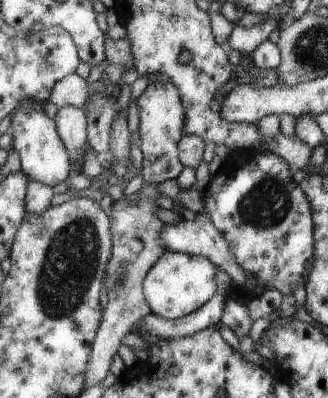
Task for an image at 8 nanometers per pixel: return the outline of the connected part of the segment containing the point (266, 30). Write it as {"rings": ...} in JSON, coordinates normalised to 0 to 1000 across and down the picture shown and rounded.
{"rings":[[[814,40],[802,53],[759,68],[753,73],[713,68],[701,90],[689,98],[686,121],[692,126],[713,123],[732,136],[762,136],[790,108],[814,101],[814,90],[832,73],[845,73],[848,60],[860,58],[851,40]]]}

